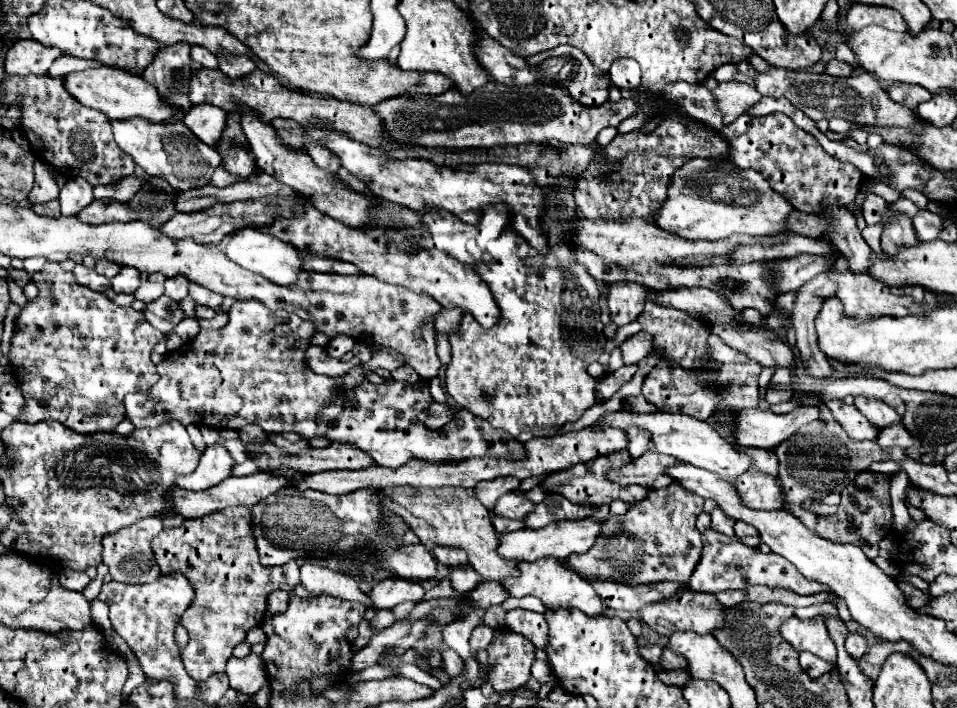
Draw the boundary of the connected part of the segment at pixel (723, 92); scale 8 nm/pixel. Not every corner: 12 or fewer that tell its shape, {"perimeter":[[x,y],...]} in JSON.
{"perimeter":[[718,83],[712,91],[722,123],[736,121],[762,95],[754,85]]}

